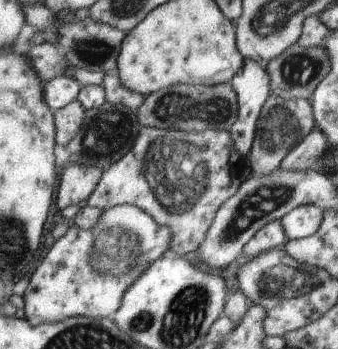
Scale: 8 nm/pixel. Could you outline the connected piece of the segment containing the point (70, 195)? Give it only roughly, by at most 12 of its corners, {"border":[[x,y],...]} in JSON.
{"border":[[68,165],[59,179],[57,207],[87,200],[101,167]]}

